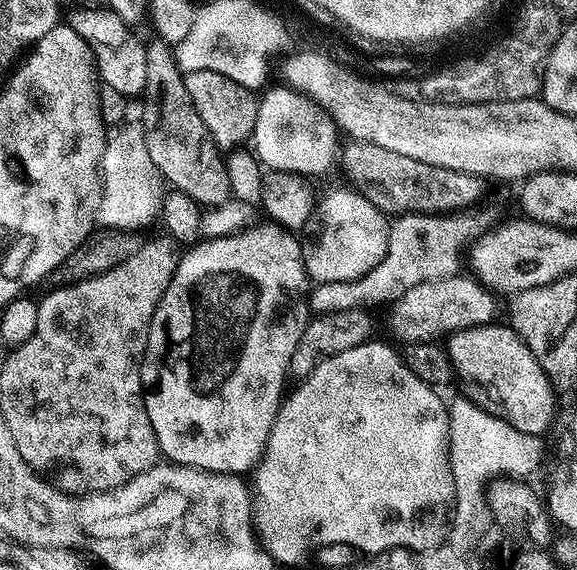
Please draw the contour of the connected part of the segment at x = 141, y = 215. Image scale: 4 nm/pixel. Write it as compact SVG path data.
M114 132L109 135L106 150L102 153L102 165L100 167L102 199L98 205L96 218L103 227L111 230L141 231L143 229L142 226L148 225L153 218L155 221L159 217L164 197L164 189L162 190L164 179L148 152L145 137L138 136L138 138L133 138L130 134L116 133L120 132Z

